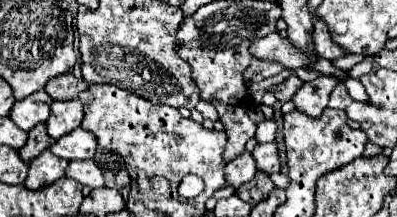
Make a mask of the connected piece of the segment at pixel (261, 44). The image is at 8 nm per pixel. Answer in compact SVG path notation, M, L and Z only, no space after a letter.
M277 30L265 38L253 40L253 44L249 46L249 52L257 60L279 62L285 68L305 66L305 56L301 56L301 52L297 52L297 48L293 48L293 44L289 44L287 38L281 38Z

